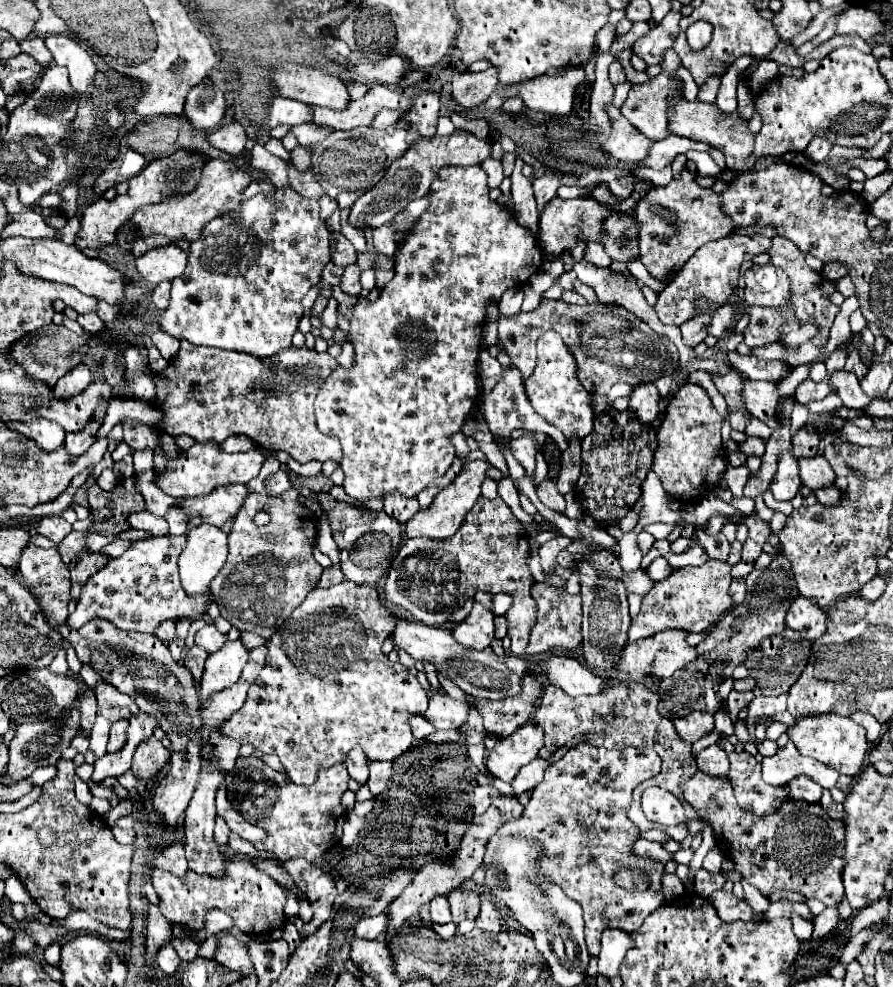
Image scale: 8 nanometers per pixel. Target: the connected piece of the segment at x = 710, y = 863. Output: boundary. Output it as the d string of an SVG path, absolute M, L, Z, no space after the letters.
M716 846L706 855L702 867L711 873L719 873L725 857L726 856L722 853L720 847Z

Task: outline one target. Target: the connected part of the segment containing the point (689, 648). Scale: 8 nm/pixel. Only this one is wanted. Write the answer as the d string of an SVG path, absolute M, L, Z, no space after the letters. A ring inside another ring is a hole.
M667 629L667 631L651 635L651 639L641 639L639 643L629 641L627 649L623 649L623 657L621 657L621 663L619 663L619 673L625 673L633 681L641 681L645 675L649 675L649 671L653 673L653 677L657 675L659 679L671 677L675 671L683 669L687 663L691 663L699 657L695 645L689 645L685 641L687 635L689 633L683 631L683 629Z

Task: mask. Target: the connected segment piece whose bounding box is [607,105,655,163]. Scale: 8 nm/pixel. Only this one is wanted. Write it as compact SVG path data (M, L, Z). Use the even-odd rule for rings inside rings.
M609 105L607 111L613 121L613 133L607 139L607 153L615 159L623 159L625 163L641 163L655 141L645 137L637 127L631 127L617 107Z

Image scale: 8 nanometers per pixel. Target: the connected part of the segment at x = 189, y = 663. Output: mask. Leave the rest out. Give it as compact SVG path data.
M193 645L193 647L185 653L183 665L195 675L195 679L199 679L199 675L203 675L203 663L207 661L207 657L209 657L209 653L203 651L203 647Z

